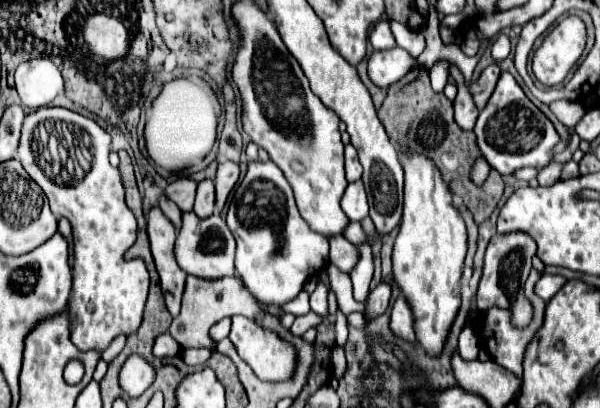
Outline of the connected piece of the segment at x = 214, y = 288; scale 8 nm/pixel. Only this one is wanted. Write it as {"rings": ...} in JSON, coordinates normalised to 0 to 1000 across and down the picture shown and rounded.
{"rings":[[[313,676],[310,686],[310,711],[307,711],[307,730],[303,730],[303,760],[300,770],[287,784],[280,814],[283,824],[303,848],[303,853],[357,853],[357,838],[347,828],[347,809],[360,784],[370,784],[373,775],[390,775],[390,770],[403,770],[410,779],[420,779],[420,789],[427,789],[430,799],[440,799],[453,814],[460,814],[470,833],[485,843],[500,843],[500,848],[513,848],[513,838],[503,826],[487,824],[483,809],[467,799],[467,779],[457,779],[450,770],[443,770],[427,730],[420,730],[420,721],[410,711],[410,701],[403,696],[400,681],[367,681],[367,686],[337,686],[327,676]]]}

